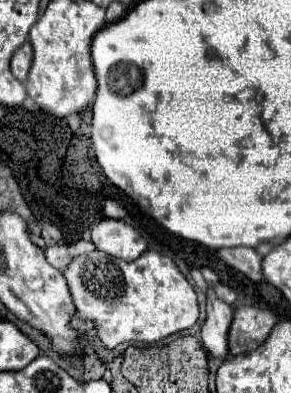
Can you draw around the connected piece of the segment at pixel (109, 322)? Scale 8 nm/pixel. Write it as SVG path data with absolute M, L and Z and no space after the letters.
M94 250L92 254L82 254L72 258L64 268L64 278L68 282L72 302L76 306L76 316L82 322L92 322L98 340L104 348L112 350L124 342L158 342L174 332L190 328L198 320L198 302L196 292L182 276L172 259L161 252L146 250L136 262L120 262L120 258L108 258L108 254Z

